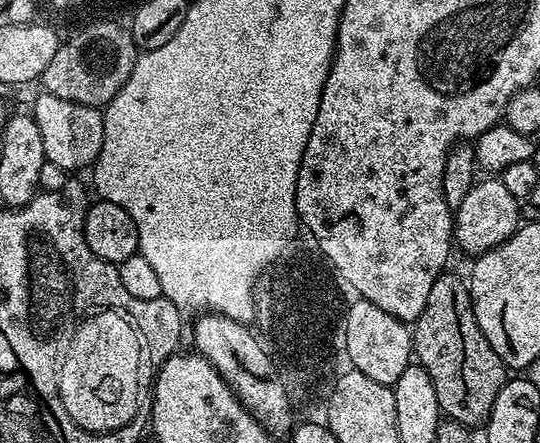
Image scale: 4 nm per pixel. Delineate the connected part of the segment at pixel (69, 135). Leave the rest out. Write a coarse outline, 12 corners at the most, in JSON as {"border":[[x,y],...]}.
{"border":[[41,92],[31,113],[45,161],[92,167],[103,148],[98,107]]}

